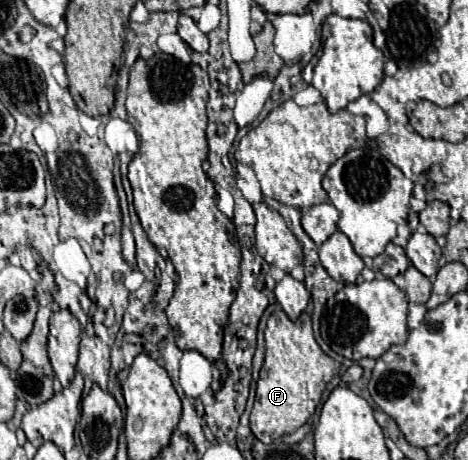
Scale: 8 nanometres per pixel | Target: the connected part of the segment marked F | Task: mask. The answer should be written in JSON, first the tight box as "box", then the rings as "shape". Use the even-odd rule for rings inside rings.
{"box":[251,309,341,443],"shape":[[[275,309],[273,315],[267,321],[267,329],[265,329],[265,363],[257,381],[257,393],[255,393],[255,405],[251,411],[251,431],[257,439],[261,439],[263,443],[271,443],[277,437],[283,437],[287,433],[293,433],[295,429],[299,429],[301,425],[305,425],[311,415],[315,413],[321,395],[327,387],[327,383],[339,375],[341,365],[331,359],[329,355],[325,355],[321,351],[321,347],[317,345],[315,337],[313,337],[313,328],[311,317],[307,313],[303,313],[297,321],[291,321],[283,309]]]}

